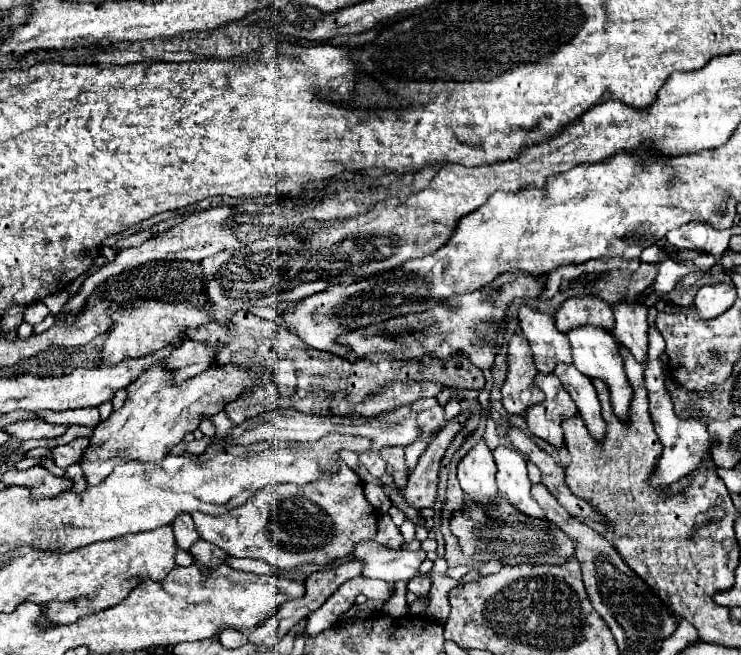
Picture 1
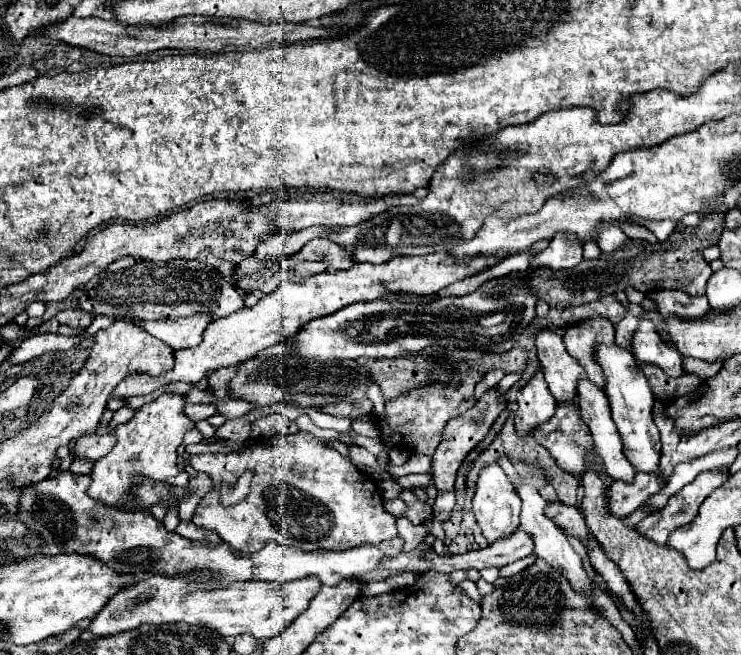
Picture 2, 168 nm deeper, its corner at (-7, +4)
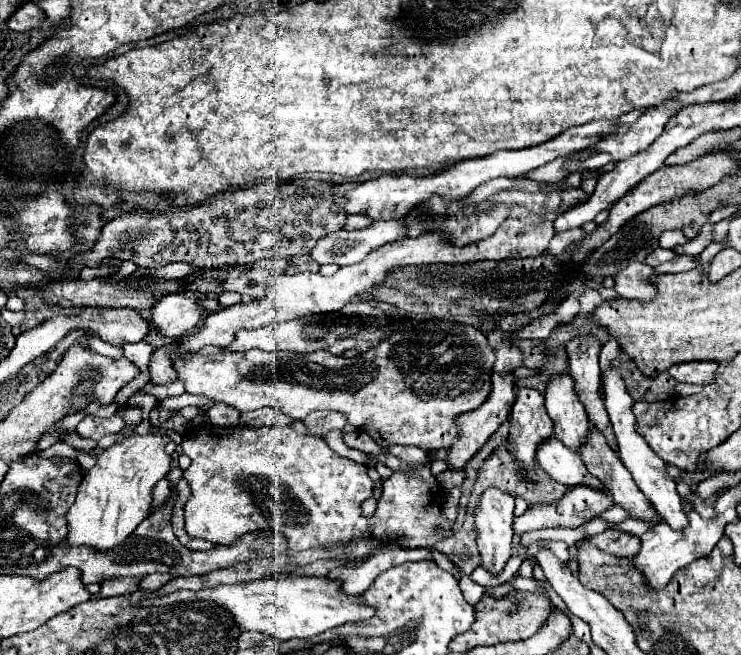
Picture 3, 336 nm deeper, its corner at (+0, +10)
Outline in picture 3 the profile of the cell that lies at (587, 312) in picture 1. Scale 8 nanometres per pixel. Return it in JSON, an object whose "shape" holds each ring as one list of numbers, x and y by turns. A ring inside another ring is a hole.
{"shape":[[579,336,567,342,569,374,573,374,579,402,585,406,589,422,607,438,607,444,617,452,615,434,611,430,609,416,605,414,603,398,599,396,599,340,595,336]]}

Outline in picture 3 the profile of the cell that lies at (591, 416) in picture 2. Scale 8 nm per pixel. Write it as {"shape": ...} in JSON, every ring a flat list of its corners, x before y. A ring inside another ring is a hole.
{"shape":[[589,426,589,442,581,448,581,460,585,462,587,470,603,482,603,486,611,494,611,500,613,500,615,506,621,506,635,520,645,520,645,522,651,522,651,524,659,524,659,514,653,510,649,500,641,492,637,492,637,484,633,482,633,476,629,474,629,470,625,470,619,456,609,448,609,444,605,442,605,436,599,430,595,430,593,426]]}

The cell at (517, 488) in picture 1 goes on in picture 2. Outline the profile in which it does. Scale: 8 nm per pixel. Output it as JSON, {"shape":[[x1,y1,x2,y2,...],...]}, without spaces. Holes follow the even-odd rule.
{"shape":[[522,482,520,486,516,486,516,492,518,496,522,498,522,512,520,512,520,526,524,532,528,532,534,540,534,550,536,550,536,556,546,560,548,564,552,564,552,568,560,570,570,582,572,582,572,588,578,588,578,592,584,592,590,600,592,600,592,590,590,590,590,580,582,568,582,558,574,552,574,548,570,546,570,542,566,540,566,536,560,532,560,528,546,516,546,506,548,502,538,494,538,490,532,486,532,484,526,484]]}

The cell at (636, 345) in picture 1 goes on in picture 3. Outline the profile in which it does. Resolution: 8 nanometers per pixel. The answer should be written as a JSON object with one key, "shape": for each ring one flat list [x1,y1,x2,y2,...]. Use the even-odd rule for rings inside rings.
{"shape":[[685,362,685,364,677,364,669,368,669,374,677,380,677,382,689,382,689,384,709,384,715,378,715,370,717,370,717,362]]}

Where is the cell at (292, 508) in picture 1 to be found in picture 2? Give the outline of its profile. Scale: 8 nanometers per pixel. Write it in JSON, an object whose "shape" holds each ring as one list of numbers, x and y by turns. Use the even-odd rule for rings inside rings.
{"shape":[[296,432,290,436,274,436,272,440,254,442,246,450,232,452,232,454,194,454,194,456,190,456,190,462,192,462,194,470,210,474,214,484,220,482,220,470,230,470,230,466,254,466,254,470,258,466,268,466,268,464,276,466,276,472,264,468,266,472,272,474,272,482,270,484,260,482,260,478,252,480,250,492,240,504,222,506,218,502,216,488,214,488,200,500,200,504,194,512,192,522,196,526,214,530,236,552,254,554,260,548,264,548,264,544,268,540,276,540,284,546,294,546,304,552,346,550,346,548,360,546,364,542,380,544,380,542,396,536,396,518,384,510,384,500,382,500,382,494,380,494,378,486,374,484,374,480,370,476,366,476,362,470,358,470,356,466,352,466,340,452,324,446,322,440,314,438,308,432]]}

